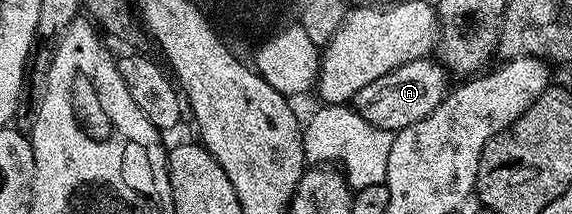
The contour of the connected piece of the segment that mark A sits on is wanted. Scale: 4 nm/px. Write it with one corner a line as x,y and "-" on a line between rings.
436,59
407,62
391,70
391,74
383,74
383,78
375,78
375,82
363,86
363,90
353,96
351,107
372,126
396,134
400,128
419,122
419,118
427,118
435,106
443,103
451,88
448,79
446,69

